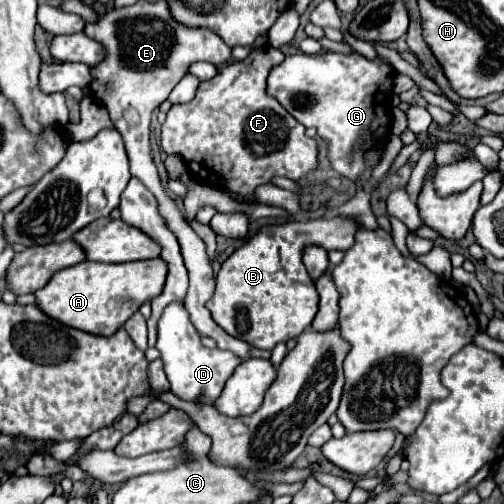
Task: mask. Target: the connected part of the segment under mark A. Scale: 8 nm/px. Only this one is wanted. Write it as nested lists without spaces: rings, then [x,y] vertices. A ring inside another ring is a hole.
[[[145,260],[145,262],[125,262],[125,264],[103,264],[103,262],[79,262],[71,268],[59,270],[53,274],[51,282],[45,284],[45,288],[35,292],[35,304],[45,312],[49,318],[69,326],[77,328],[95,336],[111,336],[115,334],[117,328],[125,324],[125,320],[139,310],[139,306],[147,300],[153,300],[155,294],[161,294],[161,286],[165,284],[165,264],[155,260]]]

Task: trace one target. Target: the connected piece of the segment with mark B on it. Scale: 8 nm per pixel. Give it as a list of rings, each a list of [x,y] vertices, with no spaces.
[[[320,217],[313,220],[291,220],[285,224],[271,224],[263,226],[255,236],[251,236],[241,248],[237,248],[223,264],[217,274],[215,294],[207,302],[207,308],[213,316],[213,320],[231,336],[237,336],[245,342],[249,342],[255,348],[273,350],[279,342],[287,342],[291,338],[297,338],[303,330],[307,330],[317,314],[317,302],[319,294],[315,290],[315,284],[311,282],[301,256],[307,246],[322,245],[324,249],[346,251],[355,242],[357,224],[341,218]]]

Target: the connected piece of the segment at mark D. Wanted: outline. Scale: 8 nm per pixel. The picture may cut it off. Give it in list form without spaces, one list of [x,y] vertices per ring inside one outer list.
[[[175,300],[171,302],[157,324],[157,350],[161,352],[161,360],[165,364],[165,374],[171,382],[171,390],[181,400],[197,400],[201,398],[205,404],[215,402],[215,398],[221,394],[227,378],[233,374],[237,364],[241,362],[235,354],[229,354],[227,350],[209,350],[201,344],[197,330],[193,330],[193,324],[187,318],[185,302]]]

